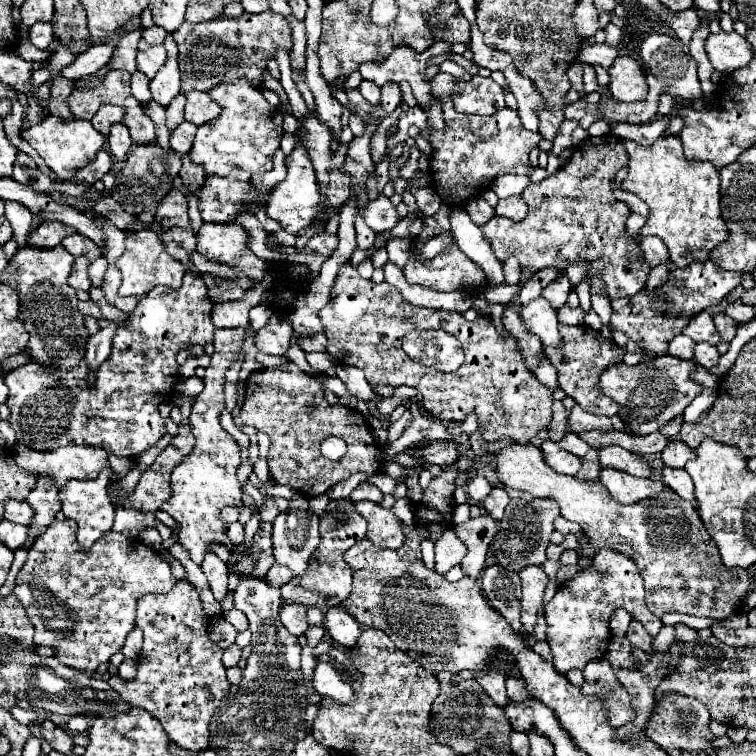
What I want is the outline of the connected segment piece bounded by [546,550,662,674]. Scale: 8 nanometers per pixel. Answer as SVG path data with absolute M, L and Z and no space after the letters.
M604 550L594 556L592 566L584 568L584 574L576 574L572 580L560 584L554 598L546 604L546 642L554 656L552 662L560 674L584 670L588 662L600 660L606 654L612 638L610 616L618 608L624 608L634 620L644 624L652 638L660 632L660 618L644 604L644 586L636 572L636 564L618 552Z

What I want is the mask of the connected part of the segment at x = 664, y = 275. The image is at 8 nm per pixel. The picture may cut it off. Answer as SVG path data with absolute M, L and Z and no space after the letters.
M656 266L648 272L648 280L646 280L646 292L654 292L656 288L664 286L668 280L668 268L666 266Z

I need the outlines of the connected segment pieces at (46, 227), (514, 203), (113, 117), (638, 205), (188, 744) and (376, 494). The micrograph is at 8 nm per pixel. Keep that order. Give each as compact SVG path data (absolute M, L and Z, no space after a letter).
M44 222L28 236L28 244L36 248L54 248L54 244L60 244L66 236L74 232L76 230L62 222Z
M510 196L510 198L504 198L498 202L496 206L496 216L504 216L508 220L514 220L514 222L520 222L526 218L526 204L522 202L520 196Z
M104 106L96 112L96 116L92 118L92 126L100 132L100 134L106 134L108 136L108 128L114 124L114 122L122 122L124 118L124 108L120 106Z
M612 178L612 194L614 194L616 200L624 202L624 204L630 208L630 212L638 212L638 214L642 214L642 216L648 216L648 206L646 206L636 194L630 194L630 192L624 192L624 190L618 190L618 186L614 184L614 178Z
M178 580L166 594L142 596L136 606L136 626L144 632L138 674L130 682L118 676L110 676L108 680L110 688L114 688L122 700L156 716L170 740L190 752L208 748L210 718L222 696L230 690L222 664L222 650L206 636L208 622L196 588L188 580Z
M364 482L364 484L360 484L356 490L352 490L350 498L352 498L352 500L370 500L370 502L380 502L380 500L382 500L382 492L380 492L374 484Z

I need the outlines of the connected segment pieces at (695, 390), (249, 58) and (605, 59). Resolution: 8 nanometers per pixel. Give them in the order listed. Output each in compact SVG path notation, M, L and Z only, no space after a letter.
M658 356L656 360L644 360L636 366L616 364L608 368L600 378L600 388L606 396L620 404L618 416L624 420L630 432L640 432L642 436L660 430L676 414L702 392L696 382L690 380L694 360L676 360L674 356Z
M272 10L260 14L242 14L240 18L216 18L200 24L184 22L176 32L178 62L182 72L182 94L188 90L210 92L214 86L248 78L254 88L264 86L266 62L276 50L292 50L292 30L282 14Z
M582 42L580 52L578 52L578 60L586 62L586 64L600 64L602 68L610 68L610 64L614 62L614 58L618 56L616 48L610 48L606 44L590 44L590 42Z

